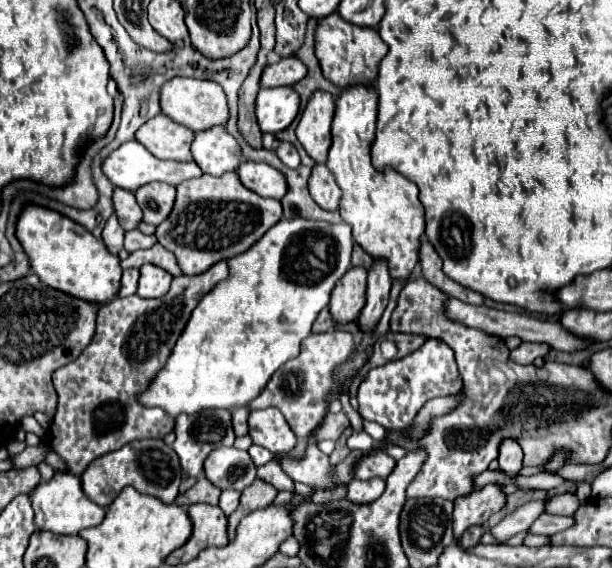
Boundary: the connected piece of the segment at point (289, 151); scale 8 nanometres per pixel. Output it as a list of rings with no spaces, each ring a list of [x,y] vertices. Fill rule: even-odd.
[[[280,142],[278,148],[276,148],[276,154],[288,168],[298,168],[300,166],[300,156],[298,156],[298,152],[296,152],[296,148],[292,144]]]

